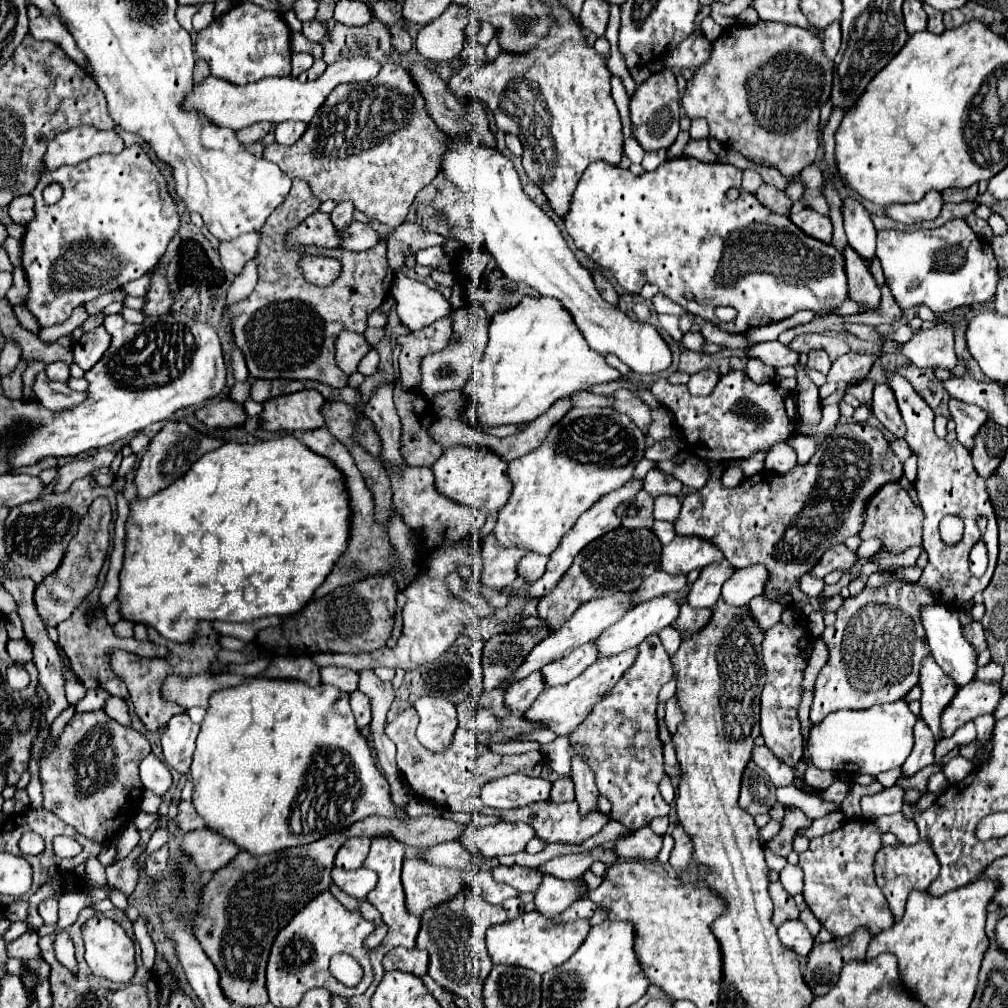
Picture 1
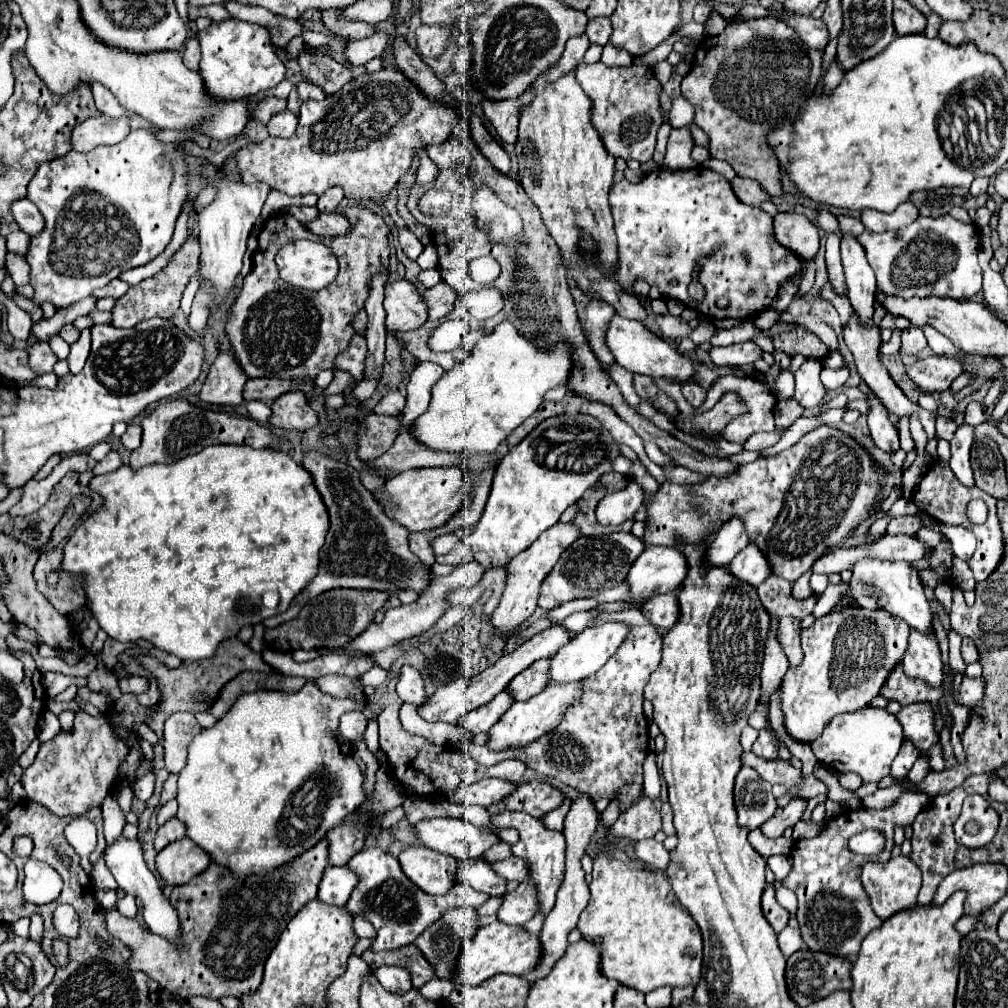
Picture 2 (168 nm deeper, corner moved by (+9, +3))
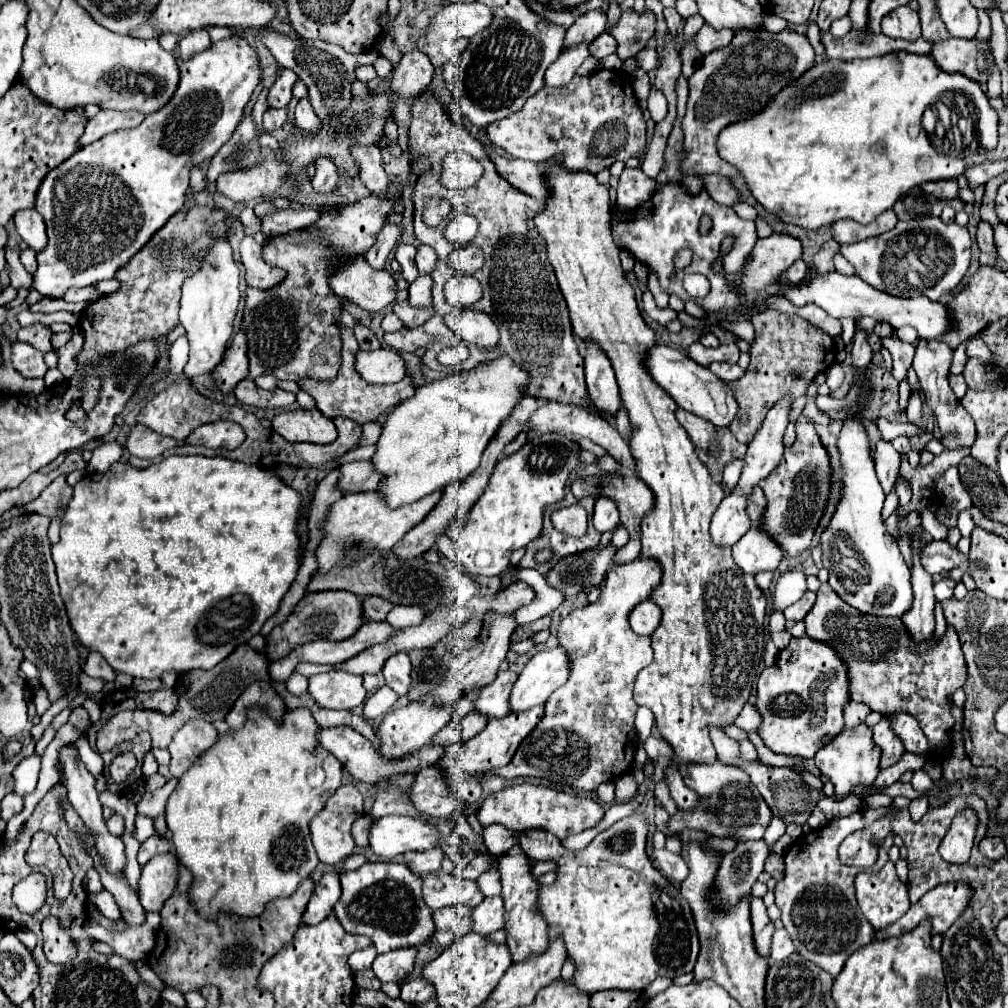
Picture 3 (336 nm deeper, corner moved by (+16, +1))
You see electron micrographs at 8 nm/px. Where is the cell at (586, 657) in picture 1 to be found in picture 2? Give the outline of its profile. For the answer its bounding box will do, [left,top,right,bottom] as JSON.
[507,660,547,702]

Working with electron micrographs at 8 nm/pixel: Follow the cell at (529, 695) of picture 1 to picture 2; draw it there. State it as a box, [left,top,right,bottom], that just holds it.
[459,690,513,736]

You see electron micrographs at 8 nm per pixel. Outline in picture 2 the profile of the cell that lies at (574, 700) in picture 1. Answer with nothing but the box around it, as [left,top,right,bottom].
[487,684,579,752]

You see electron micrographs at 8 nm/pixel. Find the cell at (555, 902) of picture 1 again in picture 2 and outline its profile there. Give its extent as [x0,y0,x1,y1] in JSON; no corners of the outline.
[497,882,535,926]

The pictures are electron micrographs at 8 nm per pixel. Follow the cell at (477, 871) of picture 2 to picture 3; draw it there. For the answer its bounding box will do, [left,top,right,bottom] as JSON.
[422,872,484,910]

